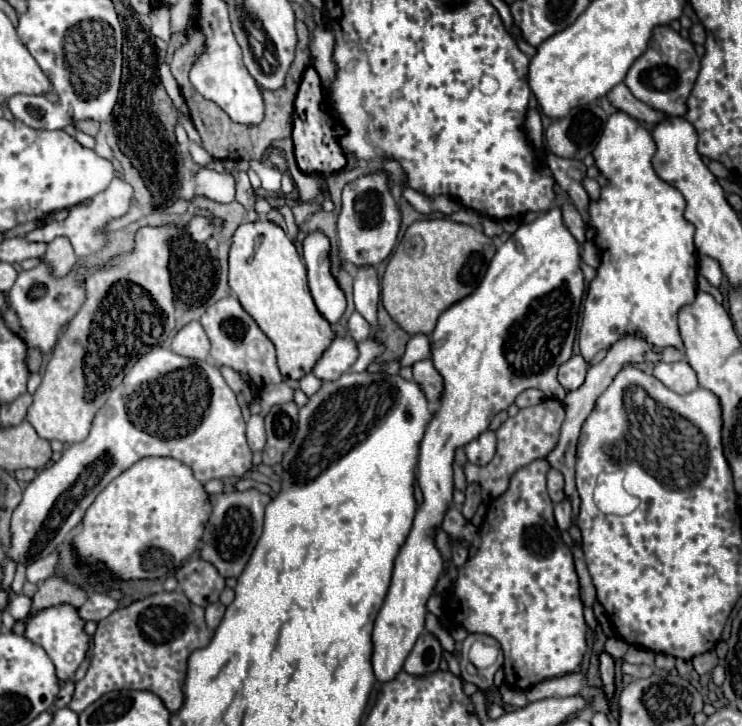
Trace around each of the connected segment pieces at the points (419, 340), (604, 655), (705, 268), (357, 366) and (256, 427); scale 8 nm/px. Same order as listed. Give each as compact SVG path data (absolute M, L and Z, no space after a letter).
M415 334L407 342L407 352L399 360L399 366L411 366L417 360L423 360L423 358L429 358L429 356L431 356L431 352L429 352L429 340L427 340L427 336L425 334Z
M601 652L599 656L599 670L601 670L601 678L605 684L605 694L613 696L613 676L615 676L615 666L613 666L613 656L609 652Z
M699 256L699 274L701 274L703 278L707 278L711 286L715 286L715 288L721 286L723 272L721 272L719 264L717 264L713 258L709 258L709 256Z
M371 338L371 340L365 340L365 342L361 342L359 344L359 360L353 364L353 372L363 372L381 352L383 352L383 346L379 346L377 344L377 340L375 338Z
M251 416L247 422L247 442L251 450L263 450L265 446L265 428L261 416Z

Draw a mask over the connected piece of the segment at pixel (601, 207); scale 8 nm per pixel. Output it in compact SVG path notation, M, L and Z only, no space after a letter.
M617 110L609 116L607 124L605 124L605 130L603 130L603 136L599 140L599 144L595 146L595 152L593 152L593 158L595 158L595 168L607 178L607 186L601 188L601 194L597 200L589 200L589 226L595 228L595 246L599 250L599 268L597 268L597 276L589 282L589 290L587 290L587 298L585 298L585 308L583 308L583 324L581 324L581 330L579 330L579 346L581 346L581 354L585 360L591 360L599 350L603 348L609 348L611 344L615 344L615 340L619 340L619 336L631 332L631 336L643 336L643 340L647 340L649 344L657 346L657 348L667 348L667 346L673 346L677 348L679 352L683 352L683 340L679 336L679 328L677 328L677 314L683 306L687 304L693 304L695 302L695 294L697 294L697 250L693 246L693 224L685 220L683 212L685 212L685 206L687 202L683 200L683 194L673 188L671 184L667 184L665 180L659 180L659 176L655 176L655 170L653 170L653 164L651 164L651 158L655 154L655 140L651 136L651 132L639 122L635 120L633 116Z

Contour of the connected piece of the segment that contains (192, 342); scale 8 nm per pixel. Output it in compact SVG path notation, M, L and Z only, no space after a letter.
M189 322L183 326L171 344L171 350L179 356L195 358L195 360L207 360L209 358L209 338L199 322Z

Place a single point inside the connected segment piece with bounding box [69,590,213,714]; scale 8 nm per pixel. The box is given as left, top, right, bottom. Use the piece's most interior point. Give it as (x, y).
(144, 646)

